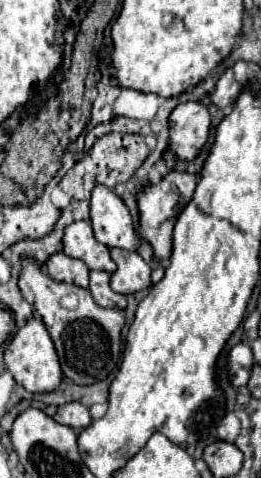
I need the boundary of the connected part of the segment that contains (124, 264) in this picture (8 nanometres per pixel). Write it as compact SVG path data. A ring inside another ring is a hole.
M110 248L110 256L116 262L116 272L110 278L110 286L120 294L134 294L148 288L150 282L150 266L142 260L138 252L128 252L122 248Z

